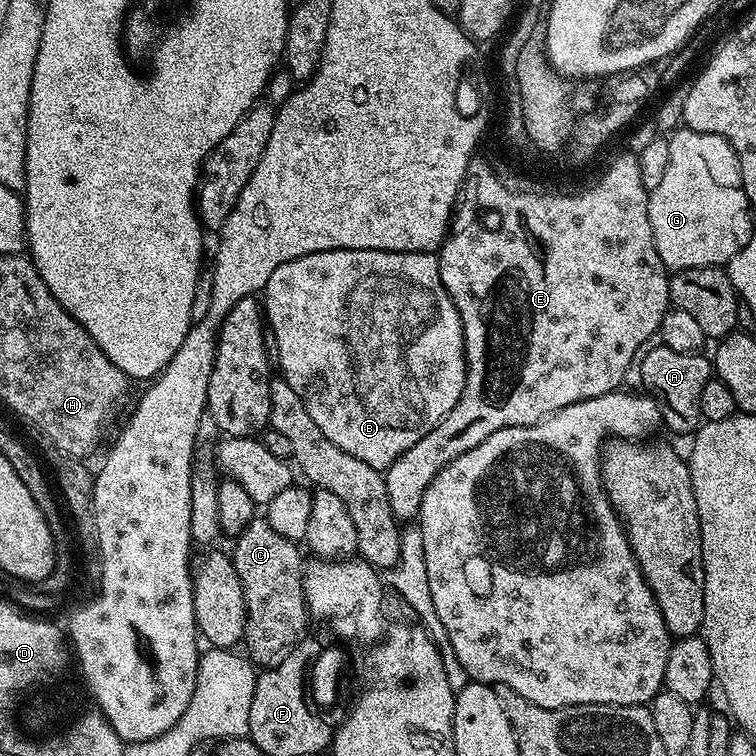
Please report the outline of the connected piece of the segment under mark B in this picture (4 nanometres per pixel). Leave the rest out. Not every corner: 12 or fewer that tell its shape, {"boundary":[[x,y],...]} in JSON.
{"boundary":[[431,252],[294,258],[262,311],[314,426],[387,470],[466,382]]}

